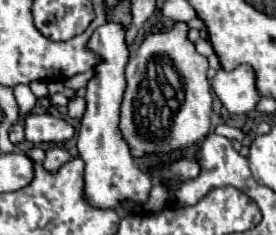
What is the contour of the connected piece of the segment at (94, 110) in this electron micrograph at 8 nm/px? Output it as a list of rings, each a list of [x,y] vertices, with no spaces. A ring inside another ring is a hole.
[[[108,20],[106,24],[94,30],[86,48],[96,52],[96,64],[94,64],[94,76],[86,84],[86,96],[84,96],[86,112],[82,116],[78,132],[78,152],[86,164],[84,194],[92,208],[124,212],[124,208],[120,208],[120,200],[136,200],[136,204],[144,204],[152,188],[148,174],[134,164],[130,148],[124,136],[120,136],[120,126],[118,126],[120,102],[126,88],[124,68],[128,62],[124,24]]]

